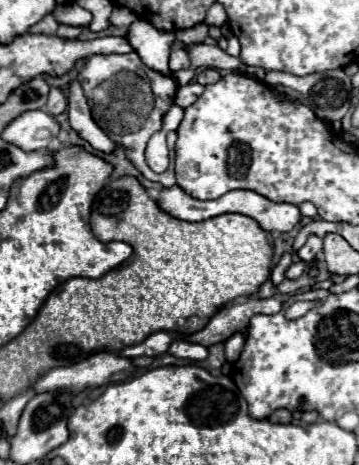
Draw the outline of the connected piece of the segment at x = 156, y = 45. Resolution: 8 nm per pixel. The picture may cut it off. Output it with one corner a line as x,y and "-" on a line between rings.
137,19
131,23
127,39
147,67
161,71
163,75
173,75
173,71
169,71
169,53
175,41
173,31
161,31
155,29
149,21

